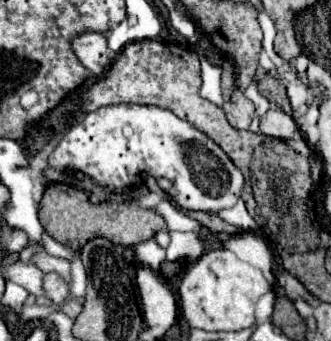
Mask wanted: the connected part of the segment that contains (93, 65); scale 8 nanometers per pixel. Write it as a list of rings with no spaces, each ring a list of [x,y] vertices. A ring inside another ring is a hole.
[[[82,32],[72,36],[72,50],[80,64],[92,74],[100,76],[110,66],[114,52],[108,48],[104,32]]]

